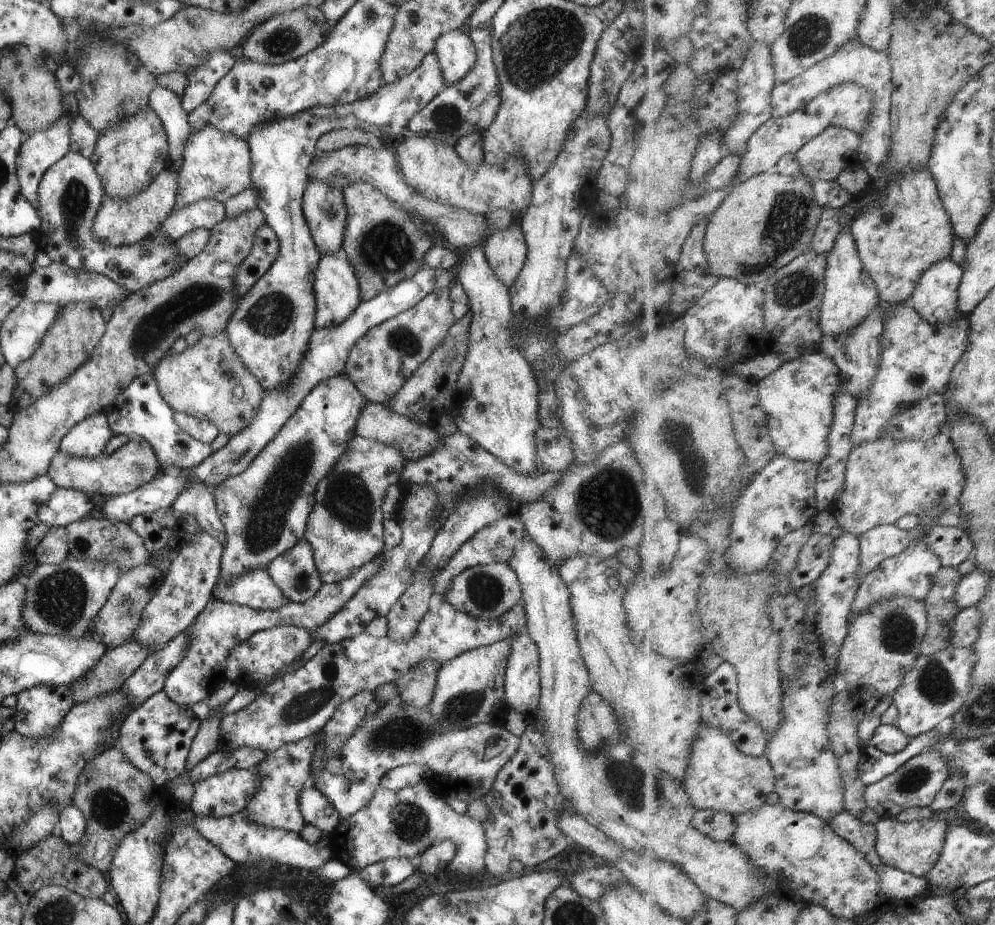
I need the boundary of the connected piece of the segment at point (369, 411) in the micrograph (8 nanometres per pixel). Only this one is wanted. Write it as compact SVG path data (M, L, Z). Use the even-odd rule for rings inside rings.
M367 400L363 404L363 408L361 408L361 412L357 414L355 435L382 444L393 444L393 448L397 448L401 452L405 462L407 460L417 460L419 456L425 456L439 442L439 435L433 430L432 426L419 426L414 421L396 414L393 410L389 410L385 404Z

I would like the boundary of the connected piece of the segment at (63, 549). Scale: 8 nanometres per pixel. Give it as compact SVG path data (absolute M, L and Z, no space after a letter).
M58 525L49 528L39 544L33 548L32 554L37 563L59 564L70 558L65 528Z

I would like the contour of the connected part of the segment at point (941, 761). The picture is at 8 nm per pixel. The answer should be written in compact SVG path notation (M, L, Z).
M933 750L922 753L901 766L901 769L897 770L895 774L867 786L865 800L867 800L869 808L877 812L879 818L897 818L901 812L906 812L909 808L930 807L947 783L950 770L951 768L941 752Z

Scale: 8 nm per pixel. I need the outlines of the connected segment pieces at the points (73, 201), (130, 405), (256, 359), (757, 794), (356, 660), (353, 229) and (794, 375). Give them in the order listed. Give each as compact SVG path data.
M68 151L43 172L37 190L37 217L39 230L31 232L38 251L44 252L51 261L63 262L69 268L83 268L86 272L95 272L107 276L108 280L119 284L127 294L137 292L153 282L173 276L183 262L183 256L177 252L177 244L153 242L153 238L143 238L134 244L113 247L103 246L91 238L91 218L99 208L104 195L99 176L89 159L77 152Z
M151 373L133 378L127 388L123 388L112 404L103 411L113 435L138 435L142 437L157 455L159 472L170 472L179 468L195 467L213 454L209 444L191 438L175 424L171 408L162 400L157 384Z
M433 52L428 53L417 68L411 70L410 74L395 80L395 82L385 83L379 86L373 94L367 94L358 100L344 104L336 103L332 106L317 106L307 108L294 117L275 118L263 124L261 128L255 128L246 138L249 148L249 160L251 171L249 172L249 188L255 190L257 209L263 214L267 226L274 232L278 250L275 260L267 271L241 296L236 308L227 318L224 332L229 338L229 343L235 355L251 375L259 382L262 390L267 388L277 388L279 384L287 384L295 376L295 370L299 366L299 360L307 352L307 342L314 330L315 304L313 298L313 270L319 260L319 252L311 239L309 228L305 223L301 200L303 190L305 190L308 176L305 174L306 167L312 162L315 142L324 134L335 129L358 129L375 136L387 135L394 138L399 132L405 131L411 116L420 110L445 88L446 84L442 78L440 67Z
M703 722L698 736L691 744L691 770L684 782L692 805L700 810L725 812L733 817L743 812L760 808L767 802L767 796L775 790L773 766L765 757L751 757L743 753L723 728Z
M436 598L425 610L409 640L399 642L387 636L376 638L361 633L337 644L325 644L301 668L267 683L247 706L220 718L219 740L225 742L230 753L241 746L269 752L283 744L302 740L323 728L341 700L361 690L372 692L381 684L395 681L419 660L433 660L441 665L463 652L511 638L523 631L525 620L522 601L498 618L482 620Z
M349 182L343 188L342 196L346 220L341 253L353 270L361 301L370 300L423 268L423 254L431 247L431 238L423 232L420 223L369 183Z
M822 351L803 354L782 364L776 372L761 380L759 400L766 410L771 440L780 457L821 465L830 452L831 428L834 428L835 404L843 392L838 365Z

